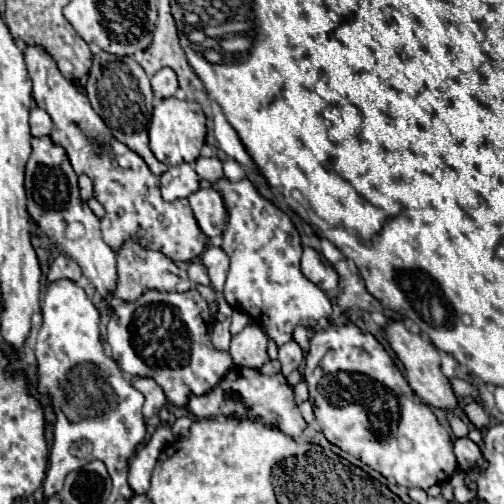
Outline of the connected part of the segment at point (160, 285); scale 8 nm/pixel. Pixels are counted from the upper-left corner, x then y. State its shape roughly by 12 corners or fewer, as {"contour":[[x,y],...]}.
{"contour":[[125,242],[117,250],[117,298],[195,284],[165,254]]}

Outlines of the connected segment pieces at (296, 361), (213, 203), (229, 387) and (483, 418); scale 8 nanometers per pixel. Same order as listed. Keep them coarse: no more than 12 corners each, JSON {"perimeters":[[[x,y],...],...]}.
{"perimeters":[[[291,340],[279,346],[281,372],[289,376],[297,370],[303,352]],[[215,190],[189,196],[201,232],[215,238],[223,232],[227,212]],[[231,368],[197,418],[257,418],[299,438],[307,426],[283,374]],[[477,400],[465,404],[467,418],[475,428],[489,424],[489,414]]]}

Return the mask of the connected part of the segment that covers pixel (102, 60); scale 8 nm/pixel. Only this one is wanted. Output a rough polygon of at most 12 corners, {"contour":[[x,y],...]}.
{"contour":[[99,52],[87,84],[95,112],[153,174],[153,92],[131,56]]}

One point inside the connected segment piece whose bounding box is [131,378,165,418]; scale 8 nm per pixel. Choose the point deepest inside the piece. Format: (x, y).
(154, 398)

